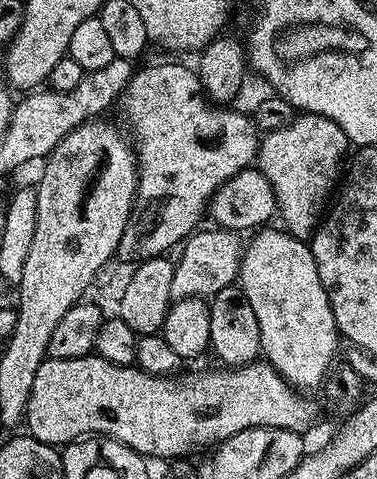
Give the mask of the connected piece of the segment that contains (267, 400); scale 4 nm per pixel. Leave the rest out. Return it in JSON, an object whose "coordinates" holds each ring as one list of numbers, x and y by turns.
{"coordinates":[[94,352,87,354,84,358,52,358,48,356,40,364,40,368,36,368,36,380,32,383,32,396,28,400,24,426,30,429,27,430,29,437,46,442,49,446,55,448,61,447,63,444,69,444,75,440,81,440,87,437,87,435,105,436,107,438,114,438,117,442,122,442,128,448,132,448,138,454,150,460,153,460,153,458,174,458,170,460,180,460,176,458,182,458,185,454,192,453,193,450,202,450,205,446,210,446,209,448,217,447,218,443,236,436,236,432,244,432,250,426,267,426,268,428,284,428,285,430,306,432,306,429,318,418,318,410,314,407,313,400,305,398,302,395,305,393,299,392,295,387,291,386,286,379,282,378,276,372,276,368,265,360,255,360,249,362,247,366,231,366,229,368,217,369,194,370,191,374,178,372,173,376,159,376,144,372,138,369,137,365,121,366,120,364,112,364,106,358]]}

